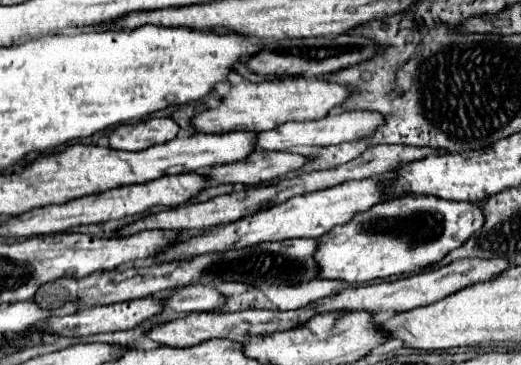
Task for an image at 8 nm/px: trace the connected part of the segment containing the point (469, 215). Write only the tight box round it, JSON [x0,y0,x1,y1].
[314,197,484,283]

